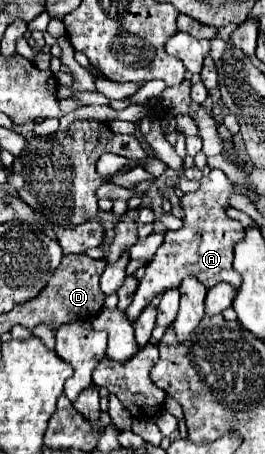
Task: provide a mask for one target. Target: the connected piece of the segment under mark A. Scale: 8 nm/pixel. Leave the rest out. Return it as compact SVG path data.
M211 170L207 176L203 176L201 188L197 192L185 194L181 198L181 206L185 212L183 228L177 232L165 232L165 240L155 252L153 260L147 264L133 304L127 308L127 316L131 320L135 320L141 310L161 292L165 292L167 288L179 288L185 276L197 276L197 280L201 280L207 288L213 288L219 282L229 282L235 288L241 286L241 276L233 270L233 246L243 238L245 228L237 220L227 218L225 214L225 208L229 206L227 200L231 194L233 184L227 180L227 176L221 170Z

